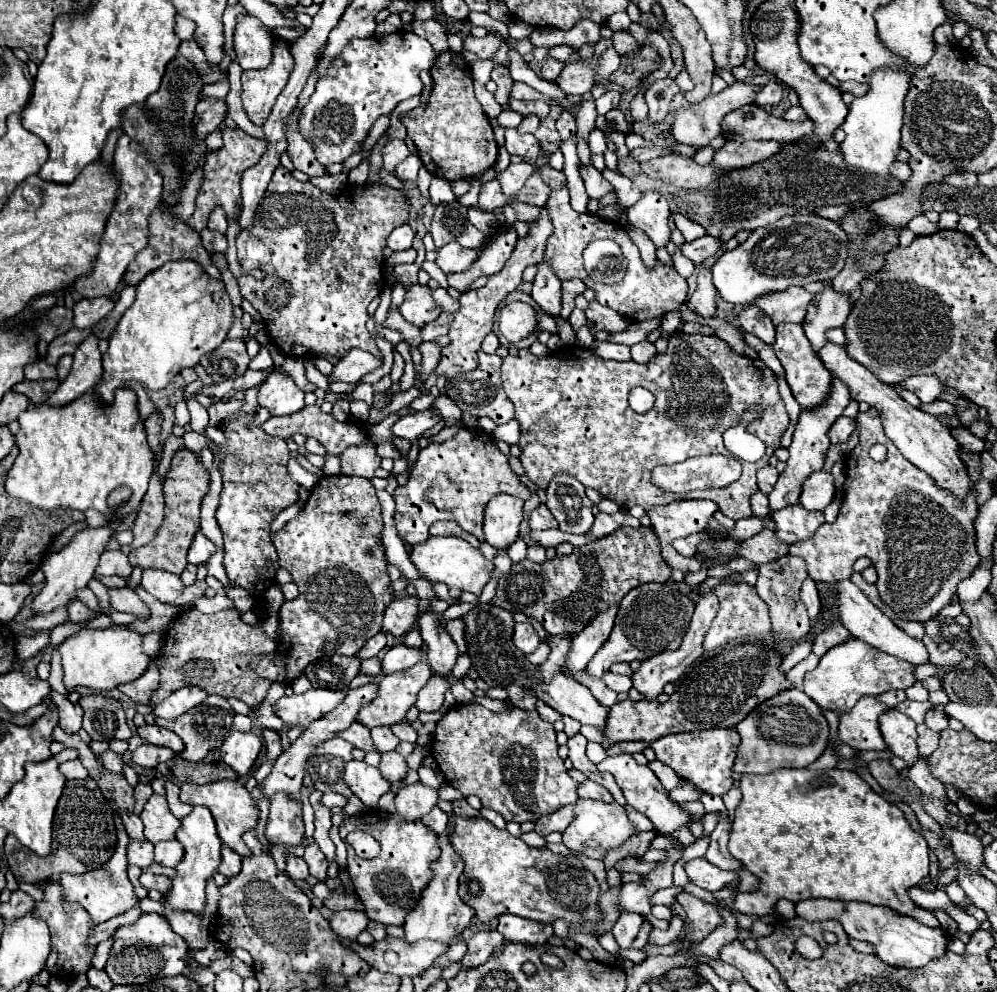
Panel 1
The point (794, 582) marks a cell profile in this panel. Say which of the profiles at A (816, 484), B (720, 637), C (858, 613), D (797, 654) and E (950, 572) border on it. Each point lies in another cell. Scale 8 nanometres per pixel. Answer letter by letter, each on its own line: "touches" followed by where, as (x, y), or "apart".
A: apart
B: touches (768, 609)
C: apart
D: touches (802, 640)
E: touches (802, 559)

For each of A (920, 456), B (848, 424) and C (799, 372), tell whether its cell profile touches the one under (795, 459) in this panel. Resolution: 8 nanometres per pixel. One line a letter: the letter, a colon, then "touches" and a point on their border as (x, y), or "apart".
A: touches (844, 386)
B: touches (831, 426)
C: touches (825, 401)

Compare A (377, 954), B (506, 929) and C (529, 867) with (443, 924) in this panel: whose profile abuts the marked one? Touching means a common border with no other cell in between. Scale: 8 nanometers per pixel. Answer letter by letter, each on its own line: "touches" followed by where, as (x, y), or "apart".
A: touches (427, 939)
B: apart
C: touches (462, 870)

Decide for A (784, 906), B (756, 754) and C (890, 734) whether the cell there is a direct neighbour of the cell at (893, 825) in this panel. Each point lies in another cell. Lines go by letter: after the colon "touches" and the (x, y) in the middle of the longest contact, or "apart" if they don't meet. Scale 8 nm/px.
A: touches (779, 900)
B: touches (774, 770)
C: apart

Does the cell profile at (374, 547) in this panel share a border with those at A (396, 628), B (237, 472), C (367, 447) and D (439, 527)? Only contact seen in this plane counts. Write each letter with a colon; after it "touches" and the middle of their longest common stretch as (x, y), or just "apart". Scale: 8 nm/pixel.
A: touches (384, 612)
B: touches (275, 550)
C: touches (356, 475)
D: apart

